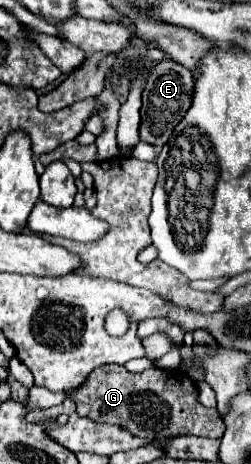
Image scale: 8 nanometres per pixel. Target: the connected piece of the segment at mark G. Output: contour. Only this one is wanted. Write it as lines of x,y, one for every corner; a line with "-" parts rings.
103,364
87,376
83,386
71,390
77,412
95,422
107,422
129,430
131,434
147,440
165,440
171,436
205,436
221,438
225,424
215,408
205,408
197,400
197,384
183,370
149,368
131,374
125,366

